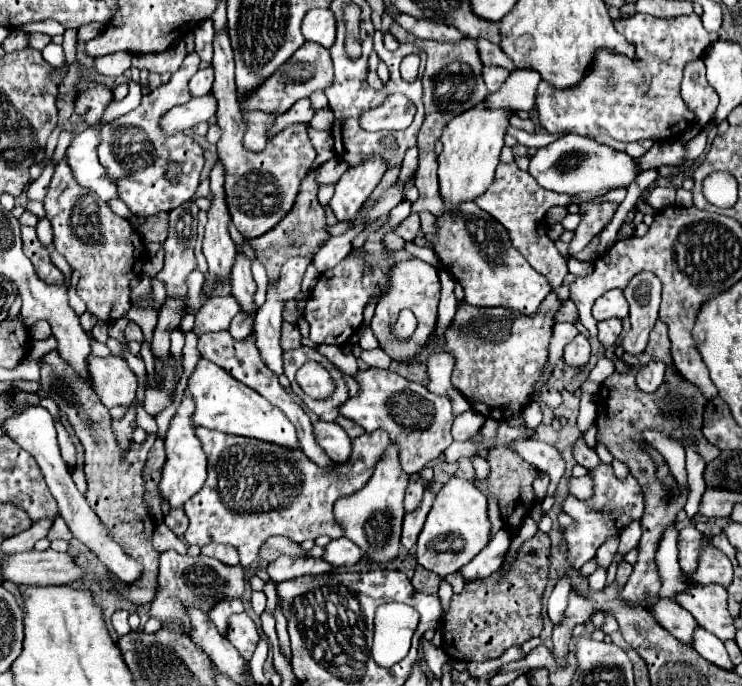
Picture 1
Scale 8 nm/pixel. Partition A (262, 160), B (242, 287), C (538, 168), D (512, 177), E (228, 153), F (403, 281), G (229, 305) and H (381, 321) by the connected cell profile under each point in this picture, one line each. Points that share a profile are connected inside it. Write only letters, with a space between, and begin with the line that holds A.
A E
B
C
D
F H
G

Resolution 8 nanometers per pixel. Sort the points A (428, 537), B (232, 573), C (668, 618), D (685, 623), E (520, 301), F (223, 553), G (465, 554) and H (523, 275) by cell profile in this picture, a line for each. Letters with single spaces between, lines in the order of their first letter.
A G
B
C D
E H
F

